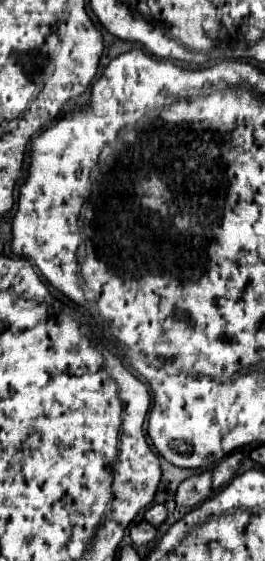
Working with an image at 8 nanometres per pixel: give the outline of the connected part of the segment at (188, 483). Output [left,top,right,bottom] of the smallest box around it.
[176,471,212,507]

